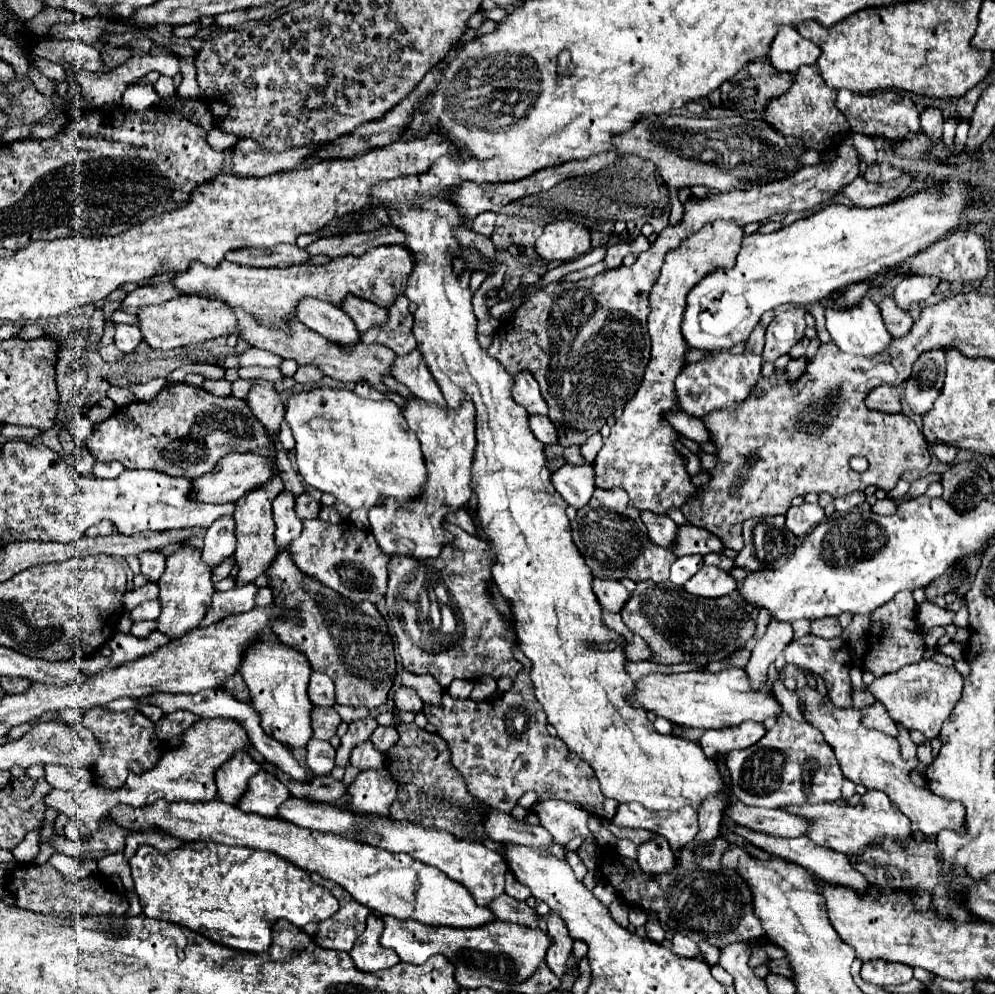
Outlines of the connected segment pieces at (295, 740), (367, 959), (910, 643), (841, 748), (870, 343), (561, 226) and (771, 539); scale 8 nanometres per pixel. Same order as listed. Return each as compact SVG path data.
M260 641L244 655L240 673L250 689L252 707L260 713L264 731L292 749L306 747L306 743L312 739L310 715L314 707L308 699L308 681L312 675L308 659L300 651L294 651L292 647L286 647L282 643Z
M370 915L366 923L366 931L356 939L354 949L350 951L350 957L354 959L354 965L360 971L382 971L388 969L396 963L400 963L398 955L394 951L386 951L380 947L380 935L382 935L382 917L380 915Z
M902 591L900 595L896 595L896 599L892 599L892 603L878 607L872 613L872 631L868 633L870 649L864 655L864 669L872 671L876 677L880 677L880 675L892 673L908 663L920 661L920 655L924 653L922 651L924 645L920 645L922 635L918 635L918 627L916 627L914 619L916 619L916 601L912 597L912 591Z
M810 687L800 691L798 697L800 703L806 707L804 717L808 719L808 723L820 729L824 739L832 745L844 777L848 777L854 783L866 785L866 789L884 791L898 805L898 809L912 821L912 831L922 831L926 837L936 835L942 829L964 831L964 807L956 801L952 803L934 795L928 787L912 785L910 771L917 766L919 760L915 757L904 761L900 757L900 747L894 737L876 729L866 729L860 723L862 715L859 709L853 707L840 709L834 707L830 701L820 701L818 693L812 691Z
M868 295L862 299L862 303L858 303L852 309L846 309L842 313L838 313L834 309L826 309L826 329L832 337L832 341L840 349L848 349L852 355L864 355L864 357L880 355L880 351L886 351L888 343L892 343L892 335L888 335L888 329L884 327L880 309Z
M552 221L544 227L544 233L536 241L538 255L552 261L572 261L590 251L590 231L576 221Z
M784 515L748 519L742 525L742 535L744 549L734 561L736 567L742 567L750 573L780 567L782 563L788 563L788 555L796 551L798 537L788 531Z

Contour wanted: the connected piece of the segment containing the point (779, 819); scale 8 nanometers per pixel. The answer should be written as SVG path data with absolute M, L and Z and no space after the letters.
M734 801L726 815L734 819L738 825L744 825L754 831L764 831L768 835L780 837L804 837L808 835L808 819L800 819L782 809L762 809L748 807L740 801Z

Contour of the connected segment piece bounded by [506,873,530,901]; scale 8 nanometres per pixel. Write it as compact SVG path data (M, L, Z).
M512 873L506 875L506 893L508 893L510 897L514 897L514 899L520 899L520 901L524 901L524 899L530 895L528 887L524 887L522 883L516 883L516 879L514 879Z

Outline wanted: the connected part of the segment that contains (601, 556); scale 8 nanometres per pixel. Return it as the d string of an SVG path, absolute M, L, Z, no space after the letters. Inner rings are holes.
M596 487L590 503L578 509L576 519L572 521L572 537L596 579L652 579L662 583L668 579L670 565L676 561L676 555L672 555L670 549L656 547L648 539L648 529L640 519L640 511L632 507L628 493L620 489Z

